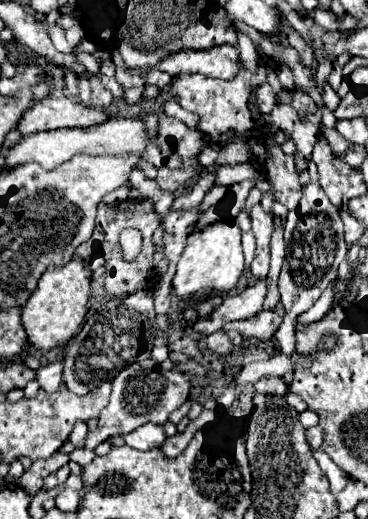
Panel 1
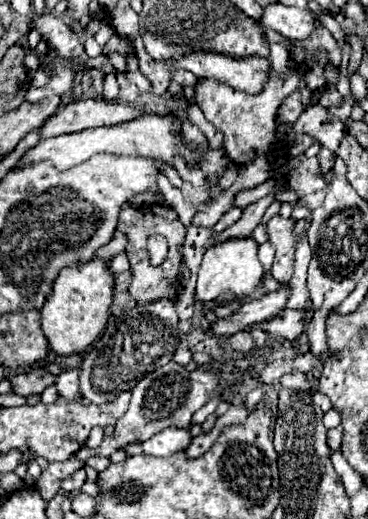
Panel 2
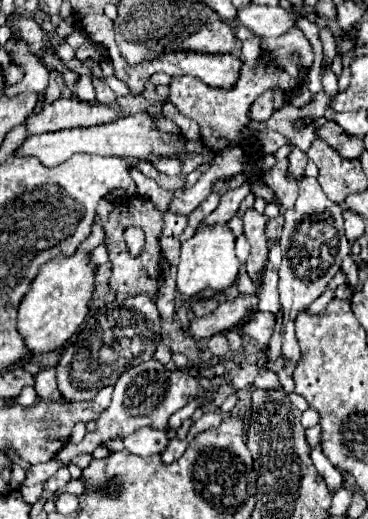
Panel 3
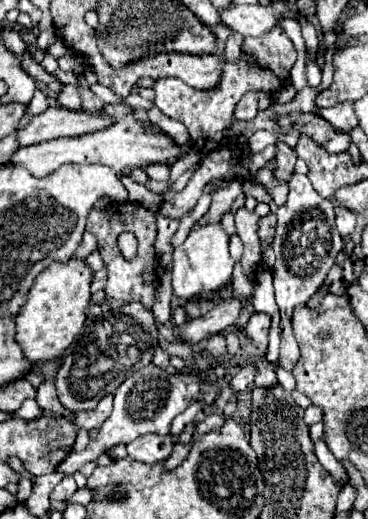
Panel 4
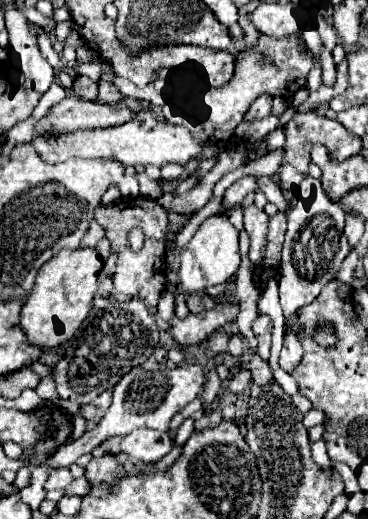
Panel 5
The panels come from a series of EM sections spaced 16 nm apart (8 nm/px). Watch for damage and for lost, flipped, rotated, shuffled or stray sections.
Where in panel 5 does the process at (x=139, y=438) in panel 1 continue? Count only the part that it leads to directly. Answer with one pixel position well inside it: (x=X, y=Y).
(x=145, y=446)

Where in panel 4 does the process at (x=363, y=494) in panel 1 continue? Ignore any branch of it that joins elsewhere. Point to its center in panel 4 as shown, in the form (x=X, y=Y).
(x=347, y=500)

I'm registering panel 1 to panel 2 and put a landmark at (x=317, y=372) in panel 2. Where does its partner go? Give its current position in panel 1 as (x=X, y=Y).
(x=289, y=375)

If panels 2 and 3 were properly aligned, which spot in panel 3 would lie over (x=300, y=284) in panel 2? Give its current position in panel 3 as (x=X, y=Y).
(x=271, y=285)

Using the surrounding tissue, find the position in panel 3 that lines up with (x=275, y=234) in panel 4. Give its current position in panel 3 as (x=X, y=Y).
(x=283, y=236)

